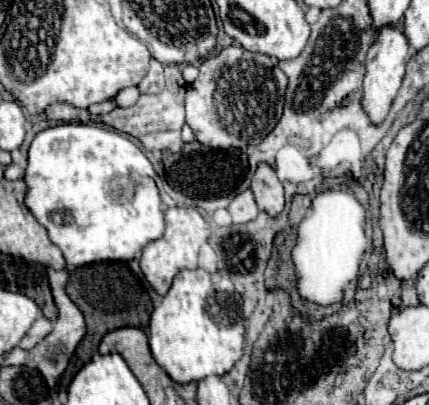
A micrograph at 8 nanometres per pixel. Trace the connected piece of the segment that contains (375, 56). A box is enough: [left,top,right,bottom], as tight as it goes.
[363,27,413,123]

